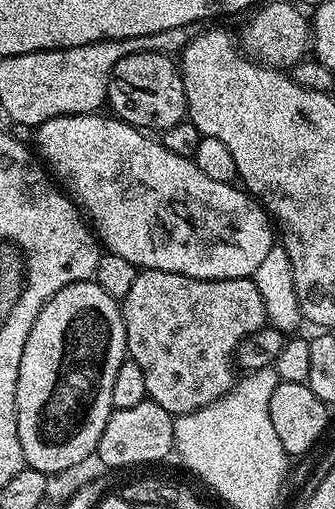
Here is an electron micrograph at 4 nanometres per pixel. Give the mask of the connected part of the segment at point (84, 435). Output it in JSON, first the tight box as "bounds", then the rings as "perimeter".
{"bounds":[17,280,128,474],"perimeter":[[[82,280],[76,284],[65,286],[57,290],[49,298],[49,302],[43,304],[41,314],[37,314],[37,322],[33,322],[33,330],[29,330],[29,338],[25,338],[25,350],[21,354],[21,366],[17,374],[17,438],[21,438],[21,450],[23,451],[23,463],[33,470],[41,470],[48,474],[54,472],[67,472],[78,464],[83,464],[87,459],[96,455],[101,442],[101,430],[105,430],[105,422],[109,422],[113,411],[113,382],[117,378],[117,370],[121,370],[121,362],[128,359],[127,335],[123,325],[123,314],[120,301],[113,299],[101,286],[91,280]]]}

